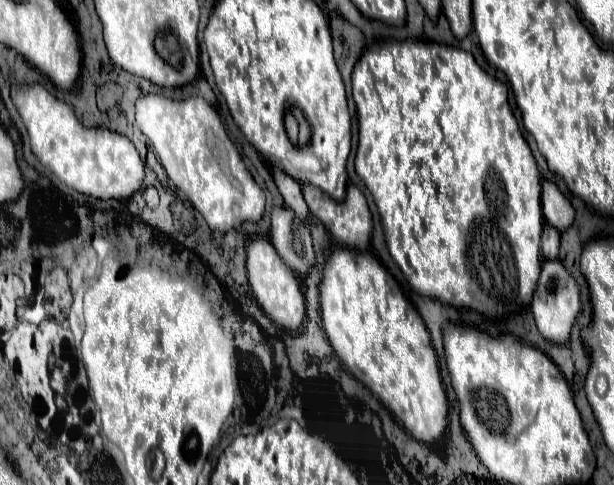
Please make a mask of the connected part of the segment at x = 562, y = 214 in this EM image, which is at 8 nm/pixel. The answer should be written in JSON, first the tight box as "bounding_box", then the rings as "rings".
{"bounding_box":[541,182,575,232],"rings":[[[543,182],[543,192],[541,192],[541,204],[543,204],[543,216],[547,224],[553,224],[559,232],[567,230],[573,224],[575,210],[571,202],[559,192],[559,188],[553,182]]]}

